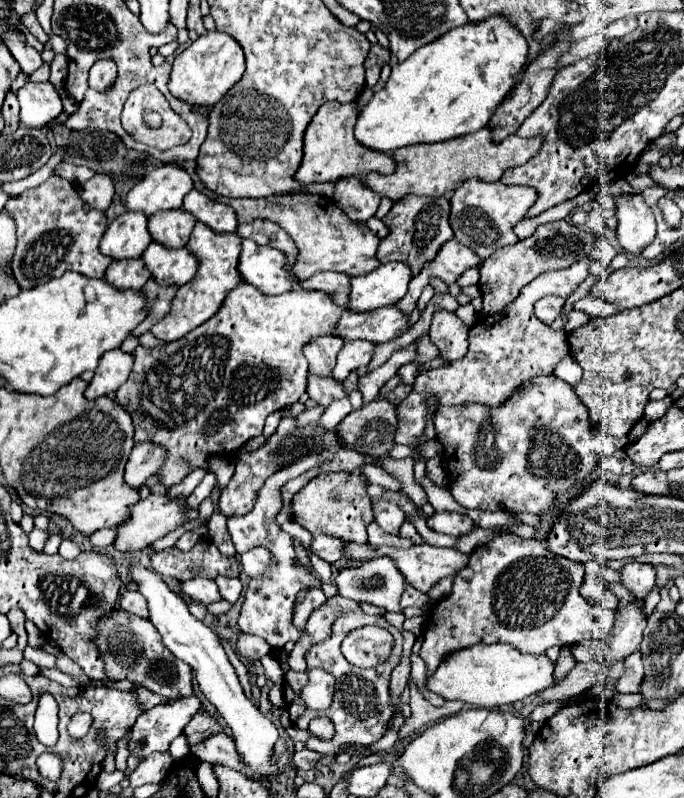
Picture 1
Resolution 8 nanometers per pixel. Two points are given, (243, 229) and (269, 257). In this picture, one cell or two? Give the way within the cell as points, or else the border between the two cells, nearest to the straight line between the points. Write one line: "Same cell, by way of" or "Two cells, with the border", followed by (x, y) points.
Two cells, with the border (243, 239), (247, 238), (258, 244), (273, 246), (278, 250), (284, 251), (284, 254), (286, 254), (286, 268), (288, 270), (293, 269)

